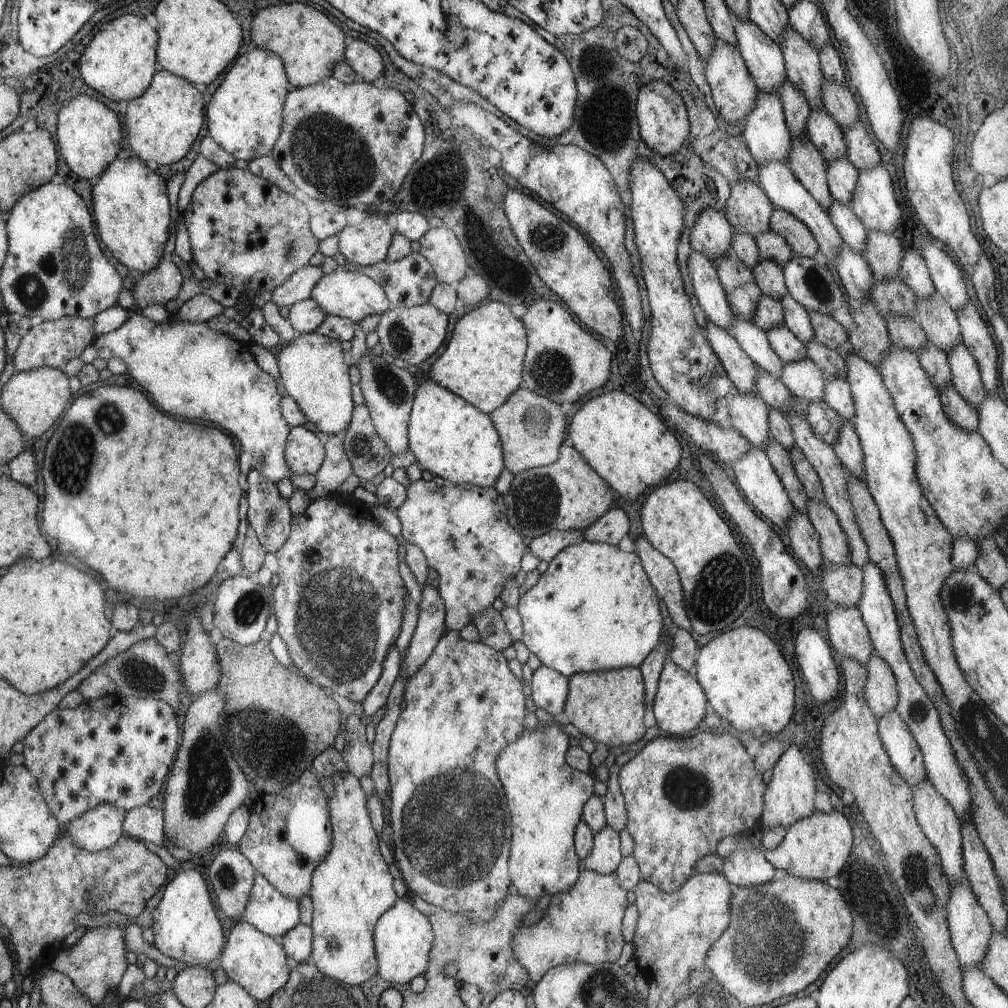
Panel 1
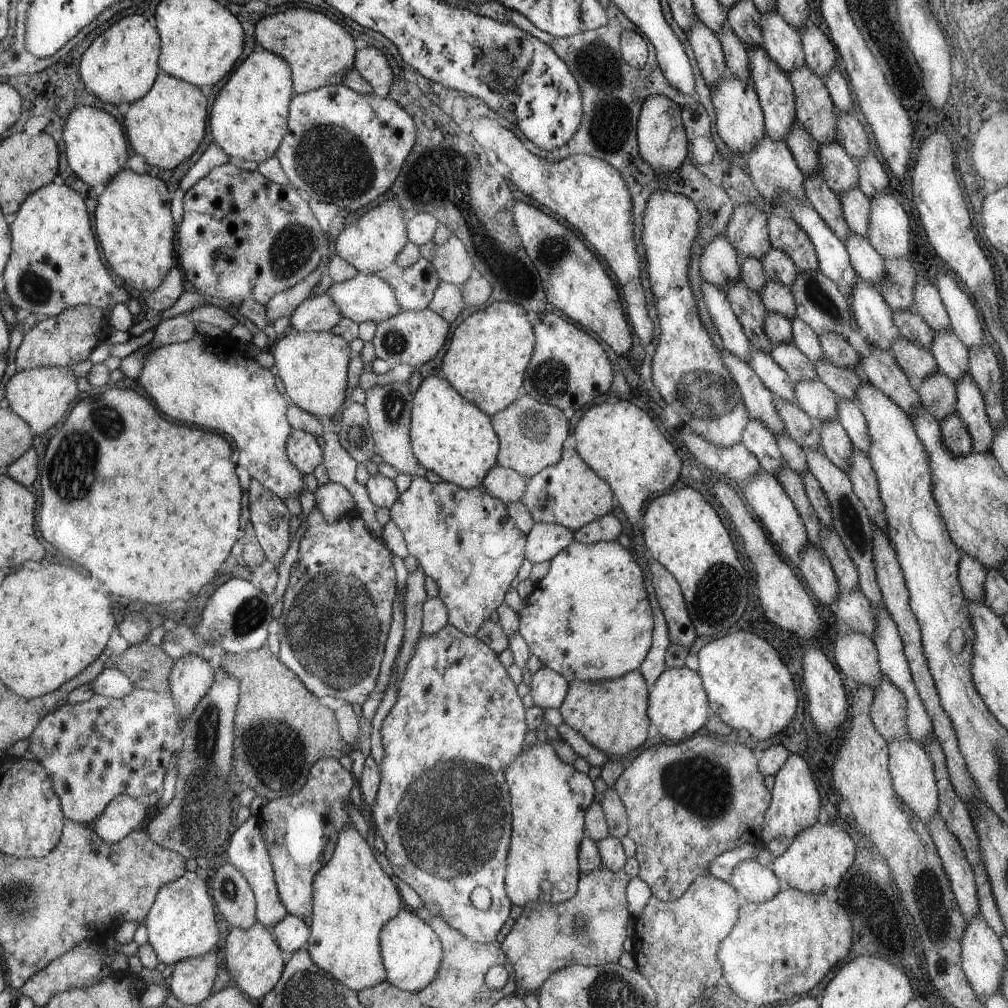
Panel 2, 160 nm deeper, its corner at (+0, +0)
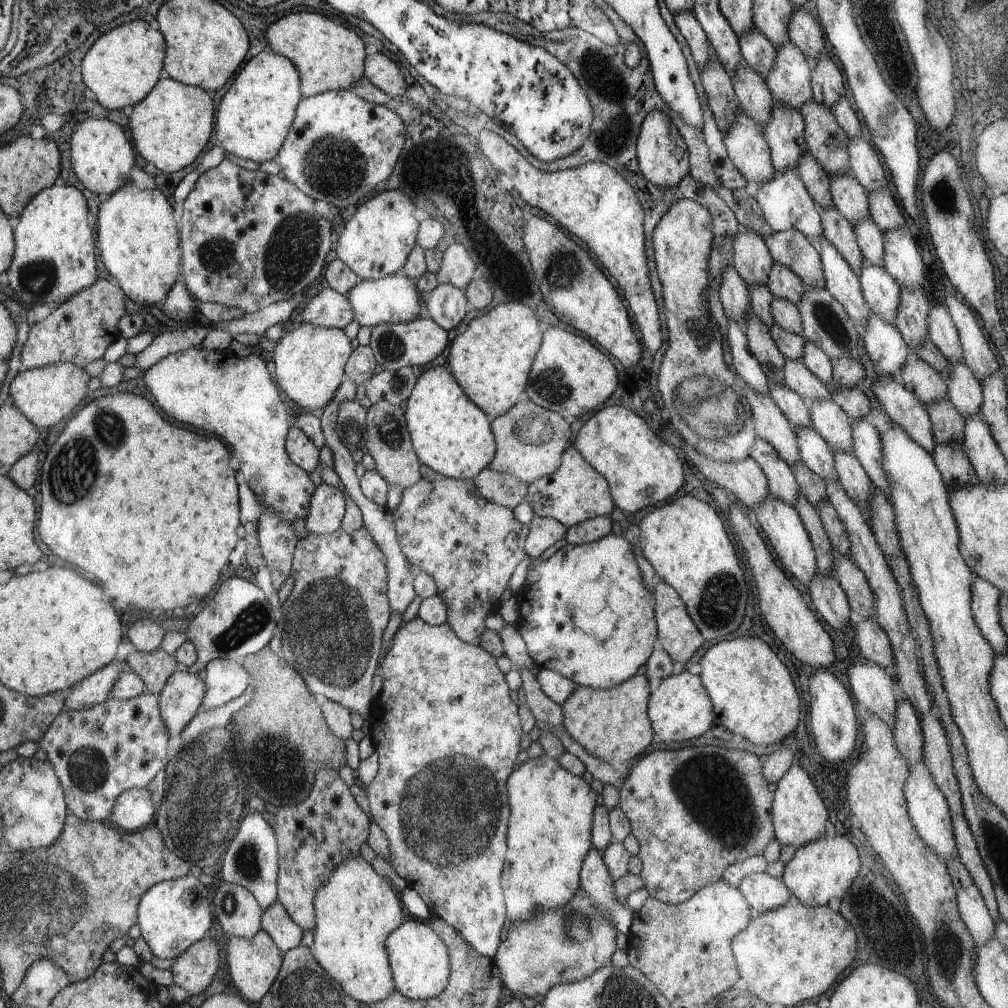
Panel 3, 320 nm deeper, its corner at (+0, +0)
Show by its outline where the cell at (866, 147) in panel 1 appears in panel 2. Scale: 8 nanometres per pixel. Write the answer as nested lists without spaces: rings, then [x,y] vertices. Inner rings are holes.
[[[868,152],[862,160],[856,160],[856,168],[858,170],[858,187],[868,199],[874,198],[876,192],[884,192],[889,189],[890,180],[886,168],[882,166],[882,162],[876,158],[873,152]]]

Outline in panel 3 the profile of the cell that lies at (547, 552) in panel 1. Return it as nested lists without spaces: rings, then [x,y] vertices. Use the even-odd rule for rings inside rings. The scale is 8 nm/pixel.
[[[535,517],[529,522],[529,533],[524,540],[523,549],[531,559],[538,559],[540,554],[558,540],[565,538],[567,526],[550,517]]]

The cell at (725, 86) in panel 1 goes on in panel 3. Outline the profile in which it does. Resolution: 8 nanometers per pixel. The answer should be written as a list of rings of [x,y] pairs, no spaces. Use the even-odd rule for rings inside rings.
[[[739,108],[733,125],[722,133],[732,164],[748,182],[757,182],[759,185],[771,181],[775,176],[763,130]]]

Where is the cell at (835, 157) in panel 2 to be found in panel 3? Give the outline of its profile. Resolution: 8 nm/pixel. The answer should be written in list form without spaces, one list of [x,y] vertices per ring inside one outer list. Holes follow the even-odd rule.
[[[851,175],[830,177],[833,206],[854,225],[870,218],[869,196],[866,189]]]

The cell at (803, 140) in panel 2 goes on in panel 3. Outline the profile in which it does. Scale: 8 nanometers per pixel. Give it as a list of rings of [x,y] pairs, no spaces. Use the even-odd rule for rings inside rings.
[[[809,152],[801,156],[795,171],[818,207],[827,209],[833,206],[830,176]]]

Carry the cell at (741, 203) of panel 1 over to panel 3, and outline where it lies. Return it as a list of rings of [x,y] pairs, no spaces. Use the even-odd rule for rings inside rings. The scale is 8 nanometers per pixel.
[[[741,227],[733,251],[732,266],[747,284],[747,289],[754,285],[765,285],[774,263],[765,240],[759,234]]]

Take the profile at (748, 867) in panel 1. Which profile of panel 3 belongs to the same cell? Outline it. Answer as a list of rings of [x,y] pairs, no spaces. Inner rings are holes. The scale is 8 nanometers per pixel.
[[[768,873],[749,874],[741,880],[738,888],[744,893],[754,916],[777,909],[793,895],[782,879]]]

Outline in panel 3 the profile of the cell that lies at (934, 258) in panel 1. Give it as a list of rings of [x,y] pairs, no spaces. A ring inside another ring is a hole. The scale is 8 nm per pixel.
[[[948,296],[945,306],[959,334],[963,348],[963,362],[973,372],[974,378],[982,383],[992,376],[992,373],[1001,374],[1000,362],[992,353],[992,348],[968,305],[962,304],[956,296]]]

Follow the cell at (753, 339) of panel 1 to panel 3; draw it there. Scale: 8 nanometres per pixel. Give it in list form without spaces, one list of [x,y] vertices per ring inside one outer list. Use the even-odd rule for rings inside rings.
[[[771,383],[769,395],[793,427],[811,428],[810,406],[799,394],[788,389],[786,384]]]

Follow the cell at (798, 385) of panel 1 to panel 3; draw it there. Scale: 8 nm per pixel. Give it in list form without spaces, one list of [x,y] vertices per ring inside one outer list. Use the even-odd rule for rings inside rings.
[[[833,399],[808,403],[811,428],[814,429],[834,451],[853,454],[853,420]]]

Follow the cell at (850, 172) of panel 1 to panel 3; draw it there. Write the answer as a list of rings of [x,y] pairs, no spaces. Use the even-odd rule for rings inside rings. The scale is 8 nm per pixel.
[[[868,218],[854,225],[854,232],[863,258],[871,265],[884,267],[883,230],[871,218]]]

